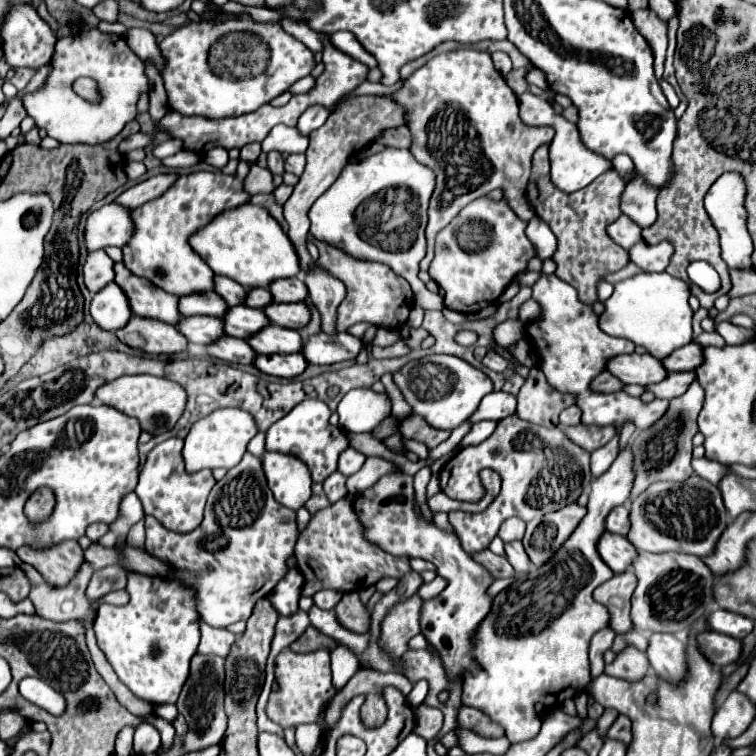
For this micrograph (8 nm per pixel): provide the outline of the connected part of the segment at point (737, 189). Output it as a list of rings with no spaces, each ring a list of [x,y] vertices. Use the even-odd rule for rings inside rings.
[[[724,173],[708,191],[706,199],[706,211],[712,217],[716,229],[720,231],[720,247],[722,247],[722,259],[726,261],[730,269],[751,269],[751,255],[754,251],[752,239],[746,231],[746,211],[744,211],[744,179],[740,175]]]

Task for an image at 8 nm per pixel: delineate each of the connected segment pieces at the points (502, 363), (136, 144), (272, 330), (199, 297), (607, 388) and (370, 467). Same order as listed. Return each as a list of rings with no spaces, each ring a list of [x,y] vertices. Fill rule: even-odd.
[[[492,349],[486,353],[486,357],[482,359],[482,363],[484,363],[488,369],[498,371],[498,373],[504,373],[504,371],[508,369],[508,361],[506,361],[500,353],[496,353],[496,351],[492,351]]]
[[[136,133],[136,135],[126,137],[126,139],[118,145],[118,151],[124,155],[124,153],[128,153],[128,151],[132,151],[132,149],[142,149],[142,147],[146,147],[146,145],[152,145],[152,137],[144,135],[144,133]]]
[[[266,325],[258,333],[250,335],[248,345],[264,355],[272,353],[298,353],[302,337],[298,331],[288,329],[288,327],[276,327],[276,325]]]
[[[200,291],[192,295],[184,295],[178,299],[180,305],[180,315],[190,317],[190,315],[212,315],[212,317],[224,317],[226,303],[216,295],[214,291]]]
[[[602,371],[592,383],[590,387],[598,393],[612,393],[612,391],[620,391],[624,387],[624,383],[620,383],[618,379],[612,379],[612,375],[608,375],[608,371]]]
[[[368,457],[366,463],[362,465],[362,469],[356,475],[350,475],[348,477],[348,483],[346,483],[348,493],[350,495],[356,495],[358,491],[364,491],[364,489],[372,487],[382,475],[392,473],[394,469],[396,467],[392,463],[388,463],[388,461],[380,459],[380,457]]]

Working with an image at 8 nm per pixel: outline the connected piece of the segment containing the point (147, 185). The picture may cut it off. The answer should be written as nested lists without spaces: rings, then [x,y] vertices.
[[[156,175],[156,177],[150,177],[146,181],[136,183],[130,189],[126,189],[122,195],[118,195],[114,199],[114,203],[122,205],[122,207],[128,207],[128,209],[140,207],[140,203],[146,203],[148,199],[154,199],[156,195],[162,195],[168,189],[168,185],[174,183],[174,179],[176,179],[176,175]]]

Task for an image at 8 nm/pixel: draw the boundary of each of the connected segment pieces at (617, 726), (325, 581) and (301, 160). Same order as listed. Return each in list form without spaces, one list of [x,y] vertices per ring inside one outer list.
[[[618,715],[614,725],[608,729],[608,737],[622,741],[626,747],[632,743],[632,723],[626,715]]]
[[[340,499],[338,503],[312,515],[296,543],[296,565],[306,583],[302,587],[302,595],[306,597],[312,597],[322,589],[334,589],[342,593],[360,591],[374,585],[382,577],[398,579],[408,571],[408,559],[396,559],[388,553],[382,553],[380,547],[364,539],[356,513],[346,499]]]
[[[288,155],[284,161],[284,171],[294,173],[294,175],[302,175],[306,165],[306,157],[304,155]]]

